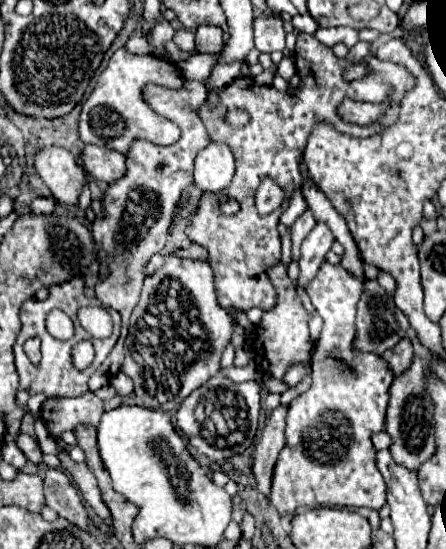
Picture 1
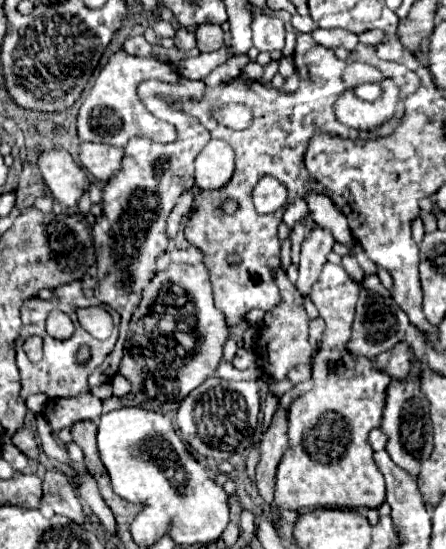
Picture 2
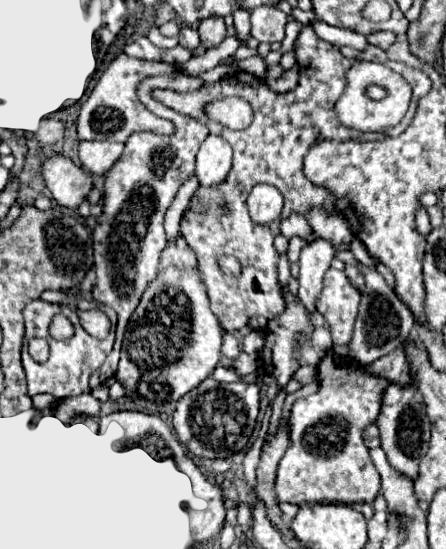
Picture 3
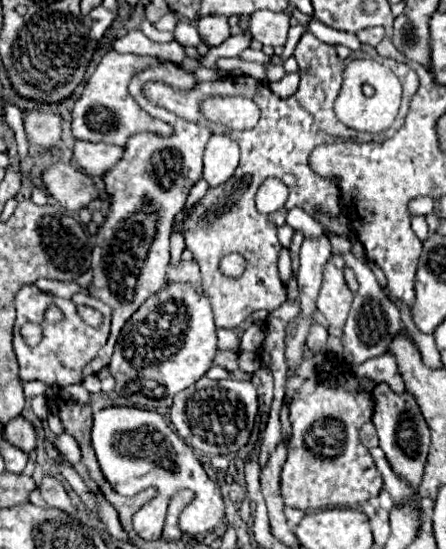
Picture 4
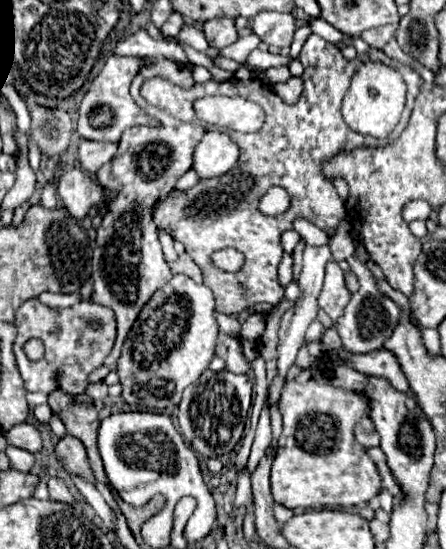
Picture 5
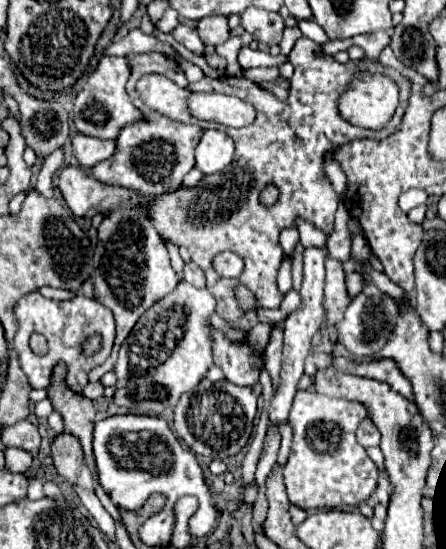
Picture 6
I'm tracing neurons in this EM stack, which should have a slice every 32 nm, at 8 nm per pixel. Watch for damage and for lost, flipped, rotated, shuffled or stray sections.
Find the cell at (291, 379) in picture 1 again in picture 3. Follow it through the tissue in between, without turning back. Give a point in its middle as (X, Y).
(307, 375)

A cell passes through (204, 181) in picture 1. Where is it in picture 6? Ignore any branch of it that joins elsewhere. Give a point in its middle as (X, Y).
(215, 152)

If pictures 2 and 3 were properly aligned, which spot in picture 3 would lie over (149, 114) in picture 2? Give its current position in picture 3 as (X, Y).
(152, 113)

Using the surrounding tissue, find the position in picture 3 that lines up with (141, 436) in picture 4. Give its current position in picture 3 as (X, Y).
(144, 443)

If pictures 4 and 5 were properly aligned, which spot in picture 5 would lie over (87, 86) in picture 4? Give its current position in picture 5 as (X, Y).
(94, 86)

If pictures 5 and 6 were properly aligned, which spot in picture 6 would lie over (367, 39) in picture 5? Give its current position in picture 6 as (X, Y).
(361, 44)

